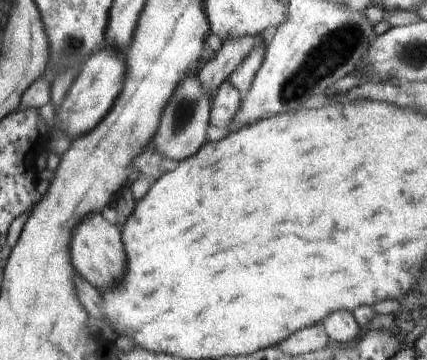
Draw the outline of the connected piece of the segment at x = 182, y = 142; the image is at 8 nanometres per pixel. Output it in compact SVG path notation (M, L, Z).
M196 74L187 75L181 80L181 86L177 86L177 90L171 94L169 102L163 108L159 130L152 140L161 156L180 161L195 154L206 143L213 97L199 82Z

